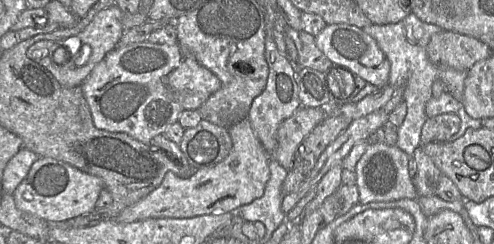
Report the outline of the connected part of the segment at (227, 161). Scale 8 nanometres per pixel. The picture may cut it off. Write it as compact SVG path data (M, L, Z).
M248 118L229 127L228 132L232 139L232 149L224 160L212 167L197 169L188 178L167 172L158 188L124 209L115 220L132 223L150 218L192 218L232 213L260 198L270 178L270 156L256 137Z

